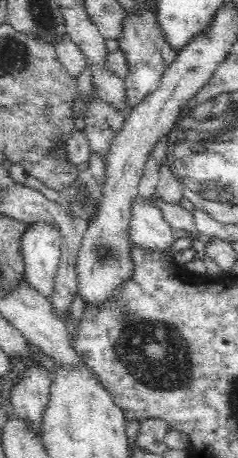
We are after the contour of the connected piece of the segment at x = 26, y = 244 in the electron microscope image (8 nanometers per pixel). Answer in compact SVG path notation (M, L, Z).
M44 221L29 224L22 236L20 250L25 280L48 300L54 292L61 242L59 231Z

